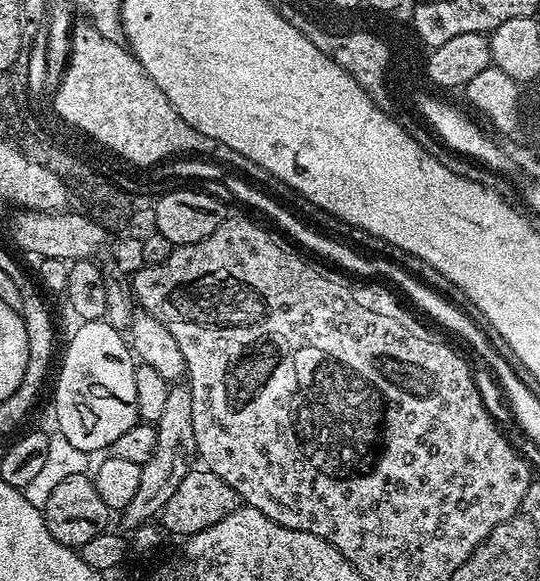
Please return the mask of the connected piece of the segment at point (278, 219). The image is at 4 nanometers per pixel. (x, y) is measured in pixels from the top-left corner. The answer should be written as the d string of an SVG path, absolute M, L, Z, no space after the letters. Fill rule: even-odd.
M234 175L227 181L228 191L241 202L267 213L277 224L275 224L290 240L293 240L302 250L309 252L312 256L335 266L338 270L344 271L360 279L374 279L384 281L391 284L399 291L404 289L405 283L401 283L401 275L405 275L405 279L411 279L416 274L401 264L398 260L389 260L389 257L368 256L364 252L351 249L350 246L343 245L342 242L335 241L334 238L327 237L326 234L321 234L313 227L307 226L301 219L295 217L287 208L278 205L277 202L269 195L263 193L259 189L255 189L250 183L239 175ZM397 271L401 271L401 275L397 275Z

